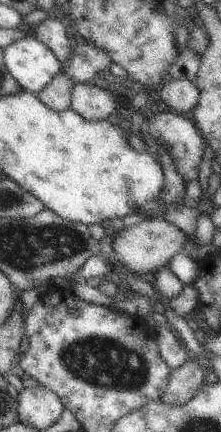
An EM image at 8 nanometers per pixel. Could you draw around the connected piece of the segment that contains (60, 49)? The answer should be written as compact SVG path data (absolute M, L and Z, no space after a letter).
M51 18L33 27L32 34L56 54L60 63L71 59L74 49L73 40L66 35L66 28L59 19Z

